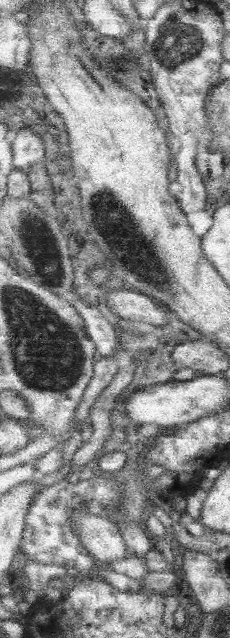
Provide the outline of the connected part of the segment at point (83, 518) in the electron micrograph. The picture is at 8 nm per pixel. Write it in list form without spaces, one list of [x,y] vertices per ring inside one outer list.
[[[77,511],[77,515],[73,515],[73,525],[75,533],[81,537],[81,543],[101,563],[101,567],[107,567],[111,561],[129,557],[125,537],[115,521],[109,521],[101,515]]]

